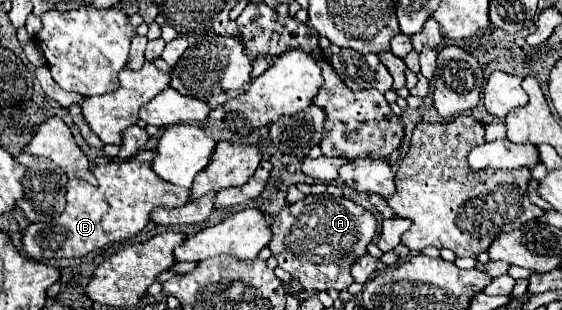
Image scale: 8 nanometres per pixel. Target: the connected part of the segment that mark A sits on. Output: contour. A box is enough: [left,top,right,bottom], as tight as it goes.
[269,194,377,290]

